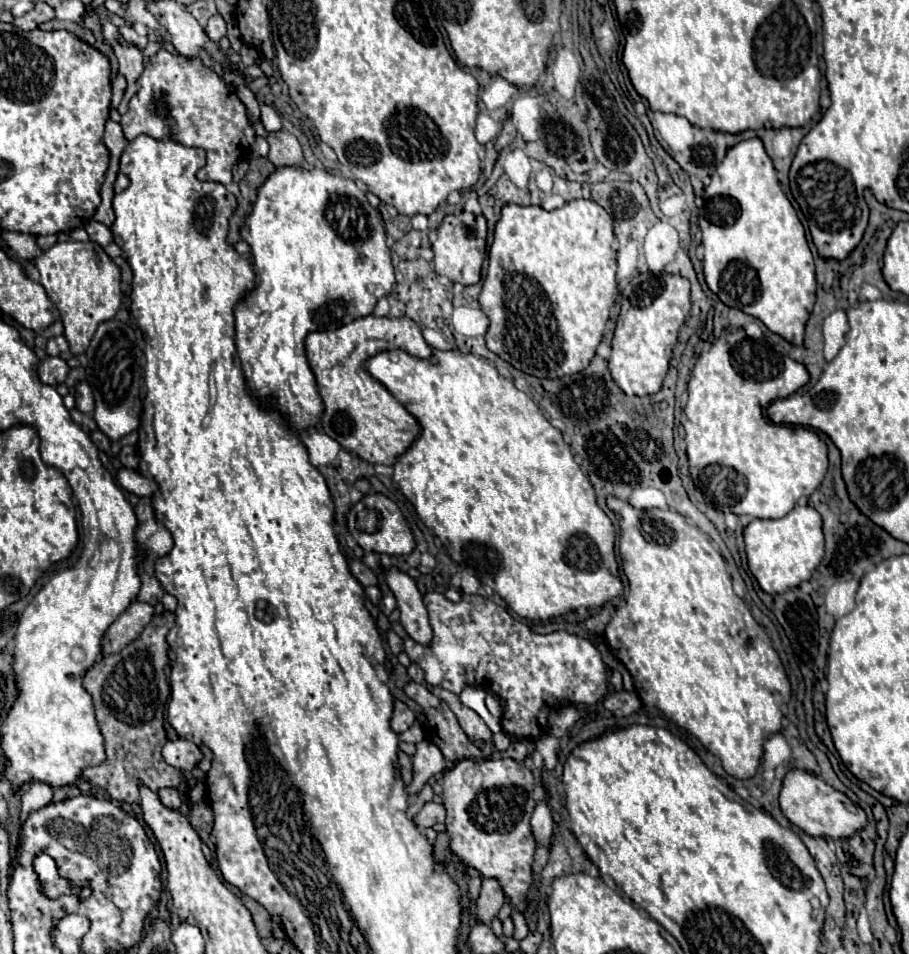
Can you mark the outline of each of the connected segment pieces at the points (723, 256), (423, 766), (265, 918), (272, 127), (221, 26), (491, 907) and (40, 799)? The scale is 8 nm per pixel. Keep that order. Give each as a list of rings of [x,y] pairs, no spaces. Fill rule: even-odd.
[[[746,139],[726,153],[712,175],[712,183],[704,189],[704,207],[700,209],[698,223],[702,227],[702,263],[708,287],[724,305],[760,319],[772,333],[782,335],[794,345],[802,345],[804,327],[816,301],[814,257],[806,241],[804,225],[780,189],[776,169],[760,139]]]
[[[420,741],[416,745],[416,753],[412,757],[414,763],[414,779],[412,785],[408,787],[410,793],[418,793],[422,789],[422,785],[436,773],[446,769],[446,759],[440,753],[440,749],[430,743],[430,741]]]
[[[238,893],[238,897],[242,899],[242,903],[248,907],[248,911],[252,913],[252,917],[254,917],[254,925],[256,925],[256,929],[258,929],[258,935],[260,937],[268,937],[270,935],[270,915],[268,915],[268,911],[260,905],[260,903],[256,903],[254,899],[250,899],[248,895],[244,895],[244,893]]]
[[[260,103],[260,111],[262,111],[262,115],[260,115],[262,125],[264,125],[264,129],[266,129],[268,133],[274,133],[274,131],[280,131],[280,129],[282,129],[280,115],[278,115],[272,107],[268,107],[268,105]]]
[[[216,13],[216,15],[210,17],[210,21],[206,25],[206,33],[208,33],[208,37],[212,41],[220,41],[226,35],[226,23],[224,23],[224,19],[222,19],[220,13]]]
[[[482,879],[482,891],[476,901],[476,917],[482,923],[490,923],[504,903],[504,891],[496,879]]]
[[[34,783],[30,785],[30,789],[24,791],[22,795],[22,815],[20,815],[20,823],[28,817],[28,813],[46,807],[53,799],[53,790],[48,783]]]

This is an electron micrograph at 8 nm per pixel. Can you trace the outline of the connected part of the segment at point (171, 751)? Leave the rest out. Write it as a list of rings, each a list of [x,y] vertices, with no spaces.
[[[178,739],[178,741],[168,741],[162,747],[162,757],[166,759],[168,765],[178,767],[178,769],[194,769],[196,763],[200,761],[200,749],[186,741],[186,739]]]

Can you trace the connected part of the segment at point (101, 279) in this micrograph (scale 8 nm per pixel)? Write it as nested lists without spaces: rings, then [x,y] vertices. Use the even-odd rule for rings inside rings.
[[[94,241],[56,243],[40,257],[36,257],[34,265],[40,271],[40,285],[46,289],[46,295],[62,313],[64,337],[68,339],[72,353],[84,353],[98,323],[112,319],[120,309],[120,267]]]

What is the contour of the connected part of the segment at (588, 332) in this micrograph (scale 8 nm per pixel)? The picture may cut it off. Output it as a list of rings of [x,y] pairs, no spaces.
[[[574,199],[566,203],[562,209],[556,209],[552,213],[544,211],[542,207],[520,207],[520,205],[506,205],[502,209],[502,217],[496,223],[494,231],[494,243],[490,247],[490,265],[488,265],[488,275],[482,285],[480,293],[480,307],[490,319],[490,327],[486,333],[486,345],[490,351],[494,351],[498,357],[514,365],[518,371],[524,371],[528,375],[534,375],[538,379],[556,379],[556,377],[566,377],[572,373],[580,373],[588,367],[590,359],[596,355],[596,347],[600,345],[604,331],[606,331],[606,321],[610,319],[610,307],[614,305],[614,299],[618,295],[618,283],[616,283],[616,251],[614,251],[614,221],[612,217],[596,203],[590,199]]]

